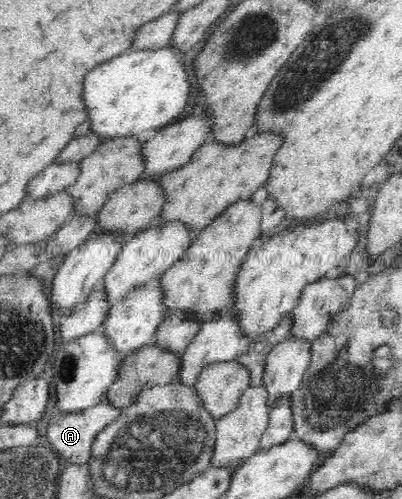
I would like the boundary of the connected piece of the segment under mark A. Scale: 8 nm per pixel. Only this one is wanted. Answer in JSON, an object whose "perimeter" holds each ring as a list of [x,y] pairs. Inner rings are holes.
{"perimeter":[[[106,402],[96,404],[92,408],[85,408],[80,412],[72,412],[72,414],[55,413],[51,416],[48,426],[46,426],[46,442],[50,444],[50,448],[56,452],[65,465],[87,464],[90,456],[91,442],[94,437],[107,424],[116,420],[122,408],[112,408]]]}

